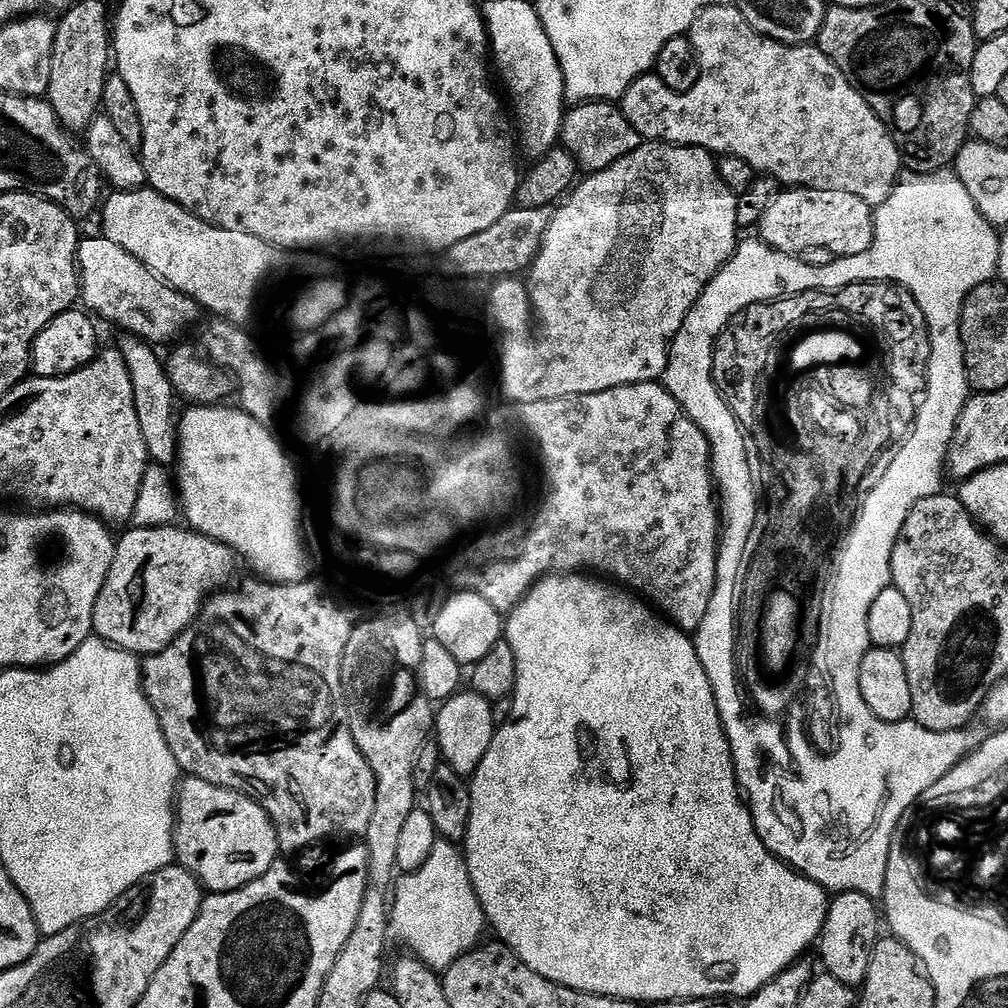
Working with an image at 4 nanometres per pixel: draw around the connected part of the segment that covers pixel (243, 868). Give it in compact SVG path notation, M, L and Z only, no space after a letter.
M188 776L179 781L174 815L175 859L209 893L237 892L245 888L270 871L281 855L271 818L261 804L240 792Z

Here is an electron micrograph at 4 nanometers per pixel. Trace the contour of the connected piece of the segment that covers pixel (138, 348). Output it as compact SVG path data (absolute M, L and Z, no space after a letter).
M124 334L119 337L118 351L124 358L124 366L128 371L128 378L132 383L132 409L136 411L136 421L140 427L140 434L148 448L149 457L160 464L171 465L176 452L174 436L170 434L170 420L172 418L172 400L174 401L171 384L167 381L162 360L155 356L153 349L139 336Z

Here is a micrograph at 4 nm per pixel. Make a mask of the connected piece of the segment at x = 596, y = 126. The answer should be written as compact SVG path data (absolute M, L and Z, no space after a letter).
M590 100L569 107L564 114L562 144L571 152L585 173L600 172L613 160L639 148L642 137L626 118L623 107L606 100Z

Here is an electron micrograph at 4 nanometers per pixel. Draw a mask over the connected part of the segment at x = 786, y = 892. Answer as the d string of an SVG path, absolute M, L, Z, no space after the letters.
M552 584L549 588L539 588L537 587L531 593L533 596L518 612L514 613L509 620L507 617L506 643L514 650L514 662L518 666L516 690L510 697L512 713L507 722L497 727L494 742L490 742L490 750L486 750L486 758L482 758L478 770L470 778L472 805L470 806L468 832L462 841L462 851L468 862L472 885L478 894L478 902L484 911L485 921L490 925L491 931L493 928L500 935L499 943L507 948L511 955L517 956L527 968L534 970L542 978L552 980L555 984L561 984L564 988L572 988L576 992L589 992L591 996L605 998L617 996L620 1000L645 1000L648 1004L664 1004L667 1000L715 1002L719 996L744 996L743 998L755 996L776 977L781 976L786 969L797 963L803 957L800 955L811 944L813 947L819 941L820 931L824 929L828 913L829 893L822 885L815 884L808 877L801 876L796 869L788 867L762 842L752 821L752 811L742 799L740 781L736 779L736 763L732 757L732 747L720 717L714 690L710 686L710 678L706 678L706 670L696 653L693 637L687 632L681 632L675 624L657 615L643 599L632 594L625 594L615 587L612 587L613 589L603 588L600 584Z

